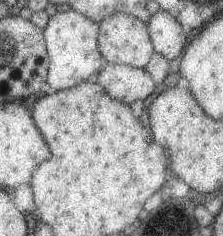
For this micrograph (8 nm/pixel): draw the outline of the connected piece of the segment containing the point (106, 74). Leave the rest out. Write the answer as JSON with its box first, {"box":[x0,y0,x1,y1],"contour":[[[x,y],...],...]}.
{"box":[95,63,157,104],"contour":[[[106,63],[95,80],[115,99],[128,104],[138,98],[146,100],[157,84],[147,68],[116,63]]]}

